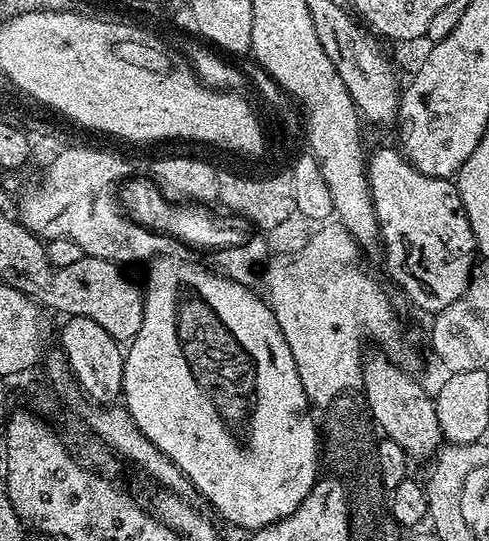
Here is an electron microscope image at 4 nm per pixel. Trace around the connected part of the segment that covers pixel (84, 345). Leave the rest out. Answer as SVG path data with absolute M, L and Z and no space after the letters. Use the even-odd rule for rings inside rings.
M71 315L65 320L62 327L62 351L66 354L65 366L70 368L70 374L82 388L85 398L95 405L114 405L122 399L122 382L124 381L124 351L119 340L112 337L92 317Z

